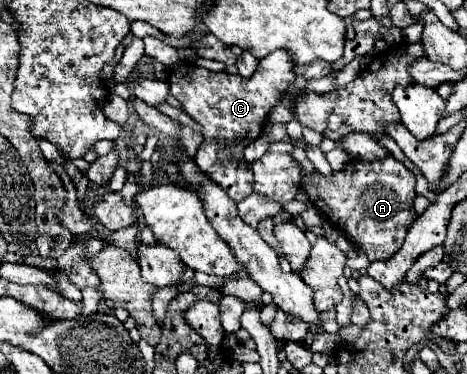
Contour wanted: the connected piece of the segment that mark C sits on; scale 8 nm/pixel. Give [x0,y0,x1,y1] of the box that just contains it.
[170,50,296,202]

